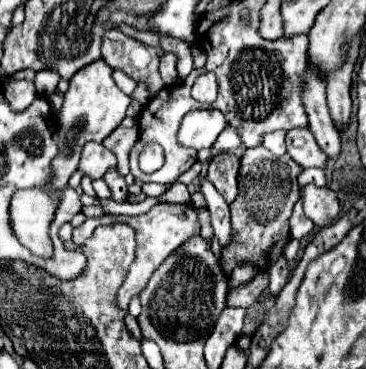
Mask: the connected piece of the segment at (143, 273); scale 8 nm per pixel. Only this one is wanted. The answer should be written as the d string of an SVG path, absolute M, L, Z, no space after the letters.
M164 202L164 204L154 206L152 210L148 210L142 216L114 216L114 214L104 214L100 218L86 218L86 222L82 226L74 228L72 242L78 244L78 246L84 244L84 240L90 236L90 232L94 232L96 226L108 224L108 222L124 222L124 224L130 224L136 230L136 260L130 266L130 276L126 276L122 288L118 290L118 298L116 298L118 306L122 306L124 310L128 308L130 298L134 294L138 294L138 292L144 290L148 278L168 258L168 254L172 254L182 242L186 242L186 238L196 236L200 232L200 224L198 224L196 210L194 210L192 202L188 202L188 204L166 204Z

